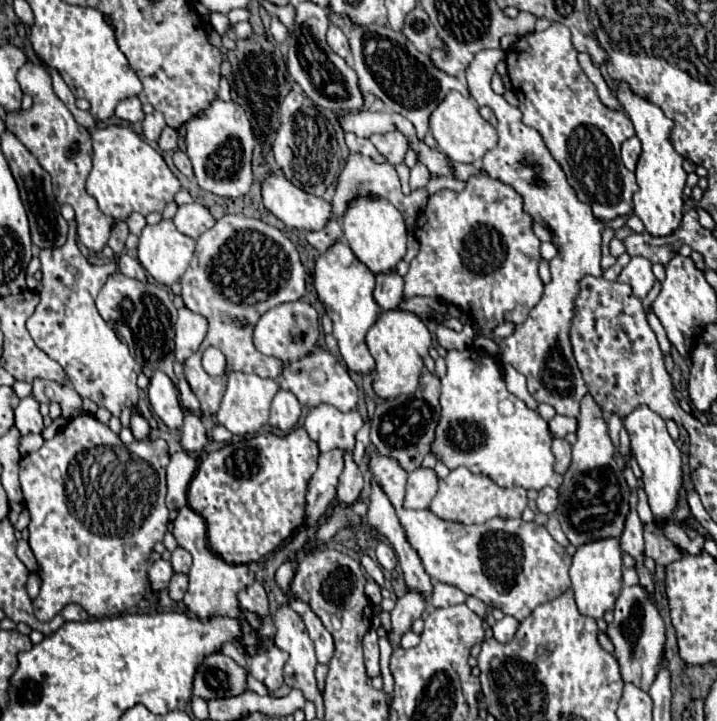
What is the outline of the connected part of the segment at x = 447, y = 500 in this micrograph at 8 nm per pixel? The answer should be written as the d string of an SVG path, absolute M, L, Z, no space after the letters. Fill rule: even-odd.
M457 467L445 479L439 481L439 491L431 501L429 509L443 521L457 521L471 525L471 523L485 523L493 517L503 517L503 519L521 517L525 507L527 507L527 491L523 487L503 489L497 487L485 475L473 475L465 467Z

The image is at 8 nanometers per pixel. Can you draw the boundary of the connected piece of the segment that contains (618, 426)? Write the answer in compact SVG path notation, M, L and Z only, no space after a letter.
M609 415L609 435L611 435L611 441L617 445L617 439L619 439L619 431L623 429L623 421L619 415Z

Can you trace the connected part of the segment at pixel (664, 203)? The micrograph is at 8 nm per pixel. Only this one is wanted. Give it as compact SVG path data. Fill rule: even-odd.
M625 83L619 85L617 97L635 125L635 135L643 143L643 153L635 171L639 191L633 195L633 213L643 221L645 233L649 233L651 237L669 237L677 231L683 219L683 187L687 179L687 173L683 169L683 157L673 149L669 141L673 121L667 119L657 105L651 105L649 101L635 95Z

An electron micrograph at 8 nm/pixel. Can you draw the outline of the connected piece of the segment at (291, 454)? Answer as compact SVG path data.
M295 427L289 433L277 435L273 431L249 435L227 443L219 451L207 453L189 485L187 501L207 523L209 547L227 563L251 563L259 561L267 553L275 551L283 539L293 535L305 521L305 491L311 475L317 469L319 447L313 443L303 427Z

